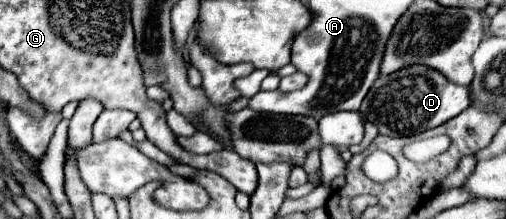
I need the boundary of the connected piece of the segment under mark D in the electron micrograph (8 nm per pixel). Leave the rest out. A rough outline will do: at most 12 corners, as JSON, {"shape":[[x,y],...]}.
{"shape":[[413,65],[379,77],[359,111],[409,137],[465,111],[467,87]]}

